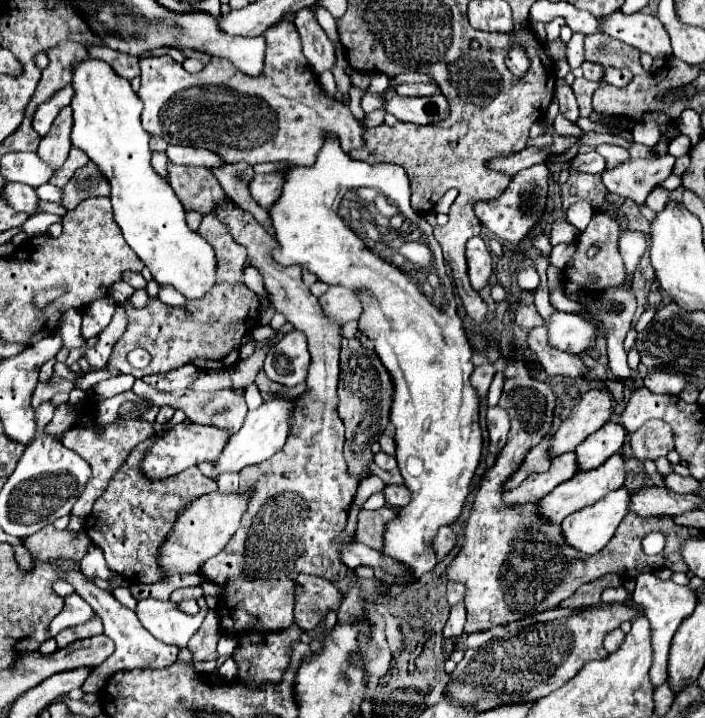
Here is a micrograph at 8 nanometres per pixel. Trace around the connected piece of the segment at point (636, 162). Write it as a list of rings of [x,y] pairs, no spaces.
[[[671,155],[659,159],[629,159],[615,169],[605,169],[601,181],[611,193],[621,193],[621,197],[633,199],[641,207],[649,193],[671,175],[673,163],[675,157]]]

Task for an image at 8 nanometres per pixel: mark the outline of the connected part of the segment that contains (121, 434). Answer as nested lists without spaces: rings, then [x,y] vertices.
[[[119,417],[117,423],[107,423],[103,429],[99,429],[99,425],[93,423],[93,425],[73,425],[69,431],[65,431],[61,443],[65,447],[77,451],[91,465],[91,471],[93,471],[91,479],[89,479],[89,487],[85,487],[85,493],[73,505],[71,513],[77,517],[87,517],[95,499],[105,493],[105,489],[109,487],[109,481],[119,471],[119,467],[125,463],[125,459],[129,457],[133,447],[153,435],[155,435],[153,423],[149,423],[145,419],[123,419],[123,417]]]

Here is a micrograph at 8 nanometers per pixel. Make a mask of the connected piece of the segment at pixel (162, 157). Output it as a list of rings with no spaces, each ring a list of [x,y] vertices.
[[[153,151],[151,155],[151,165],[159,175],[165,175],[165,167],[167,167],[167,155],[165,151]]]

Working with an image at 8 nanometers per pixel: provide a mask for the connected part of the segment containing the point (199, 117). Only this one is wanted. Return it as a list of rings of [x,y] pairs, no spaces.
[[[279,21],[277,25],[265,31],[267,39],[267,55],[265,55],[265,71],[261,77],[249,77],[233,67],[229,61],[211,59],[207,67],[199,73],[187,73],[181,63],[173,61],[169,55],[149,55],[141,59],[141,89],[137,95],[143,101],[141,123],[145,131],[165,139],[169,145],[193,145],[205,147],[221,153],[227,163],[245,161],[249,165],[267,163],[267,161],[291,161],[299,167],[311,167],[317,161],[317,153],[321,151],[325,137],[335,135],[341,143],[343,151],[351,151],[363,147],[363,127],[351,115],[351,111],[333,99],[327,99],[319,83],[315,83],[313,71],[309,71],[309,63],[301,55],[301,41],[297,29],[289,21]]]

